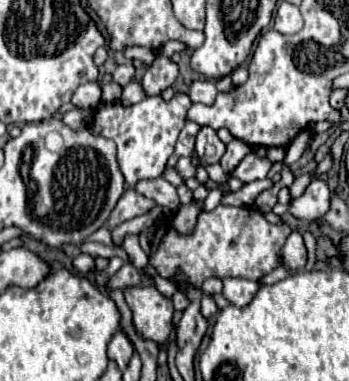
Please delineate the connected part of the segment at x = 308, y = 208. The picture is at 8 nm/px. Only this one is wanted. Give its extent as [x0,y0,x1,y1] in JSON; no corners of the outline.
[272,178,331,222]

